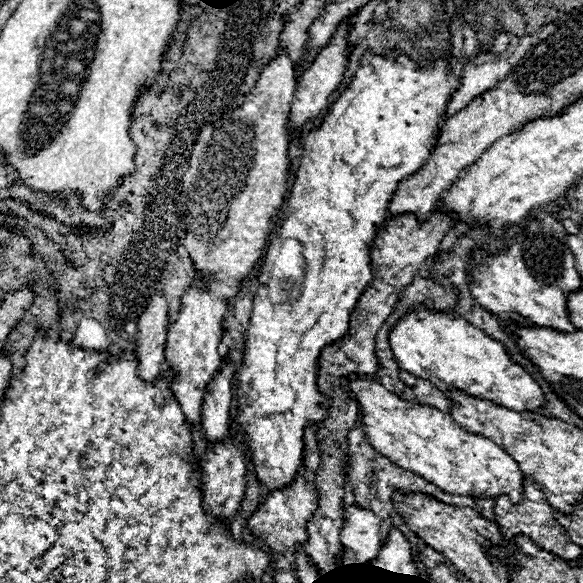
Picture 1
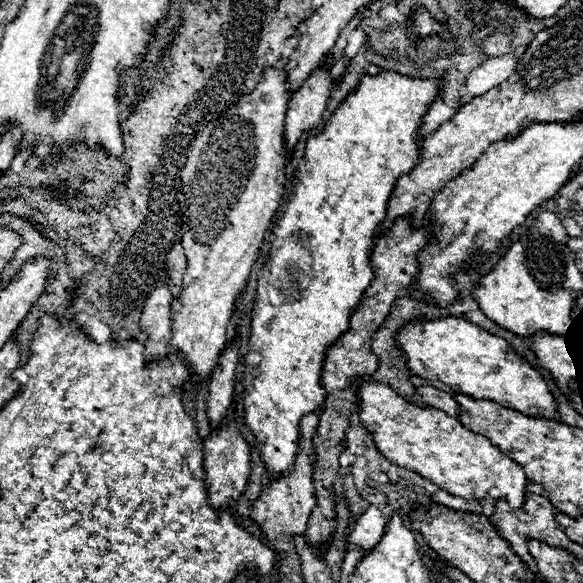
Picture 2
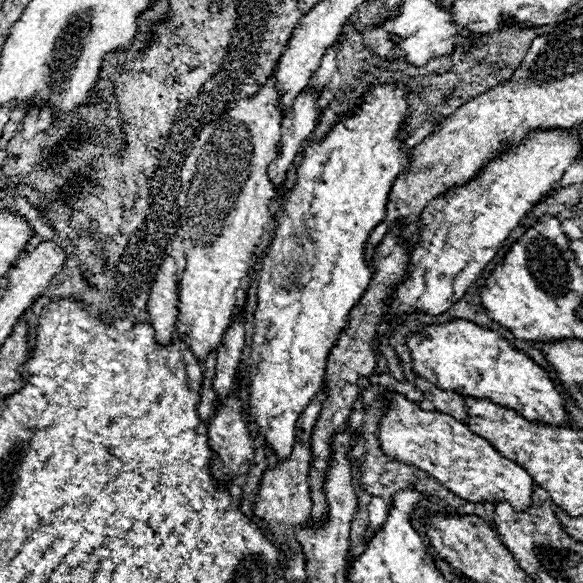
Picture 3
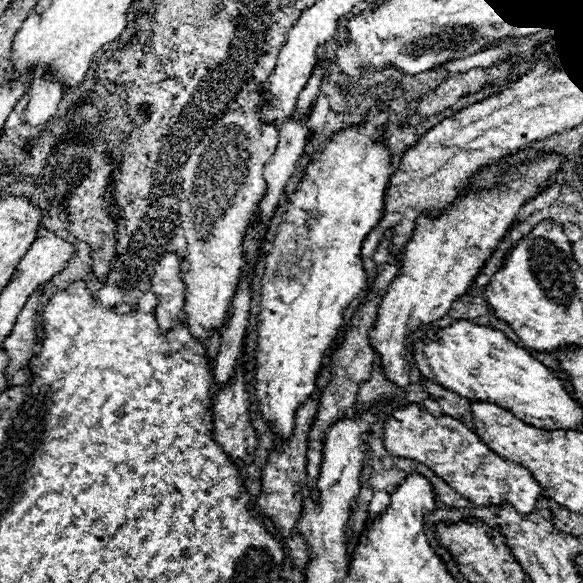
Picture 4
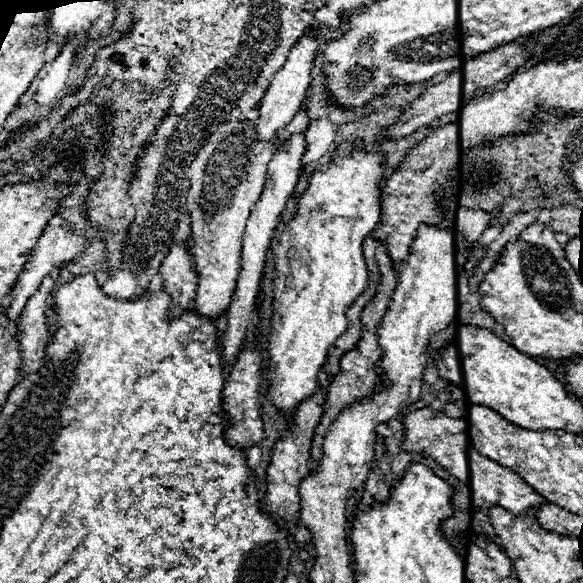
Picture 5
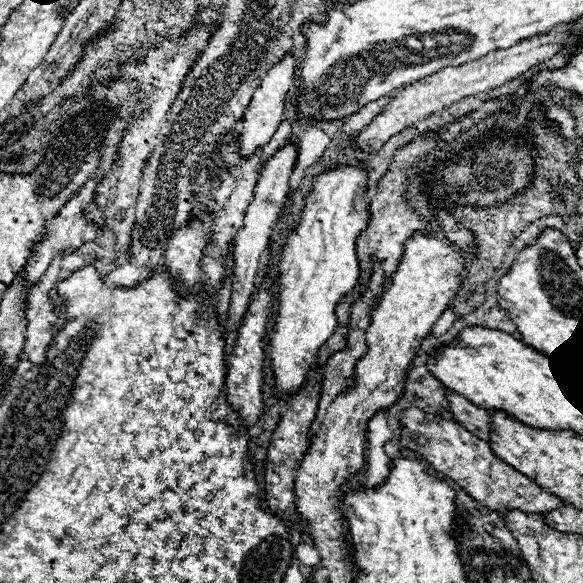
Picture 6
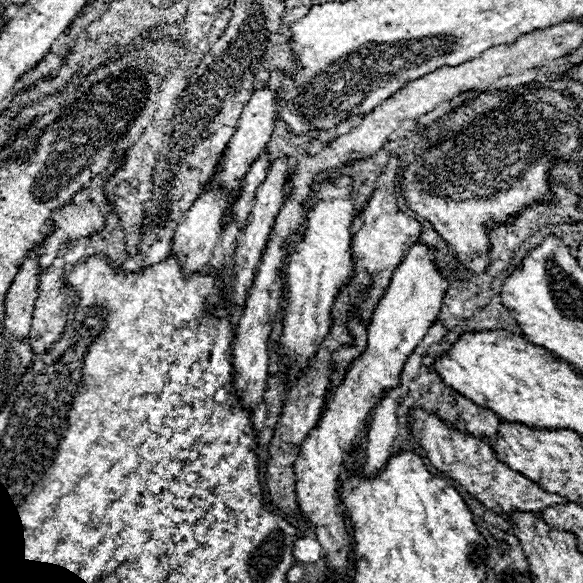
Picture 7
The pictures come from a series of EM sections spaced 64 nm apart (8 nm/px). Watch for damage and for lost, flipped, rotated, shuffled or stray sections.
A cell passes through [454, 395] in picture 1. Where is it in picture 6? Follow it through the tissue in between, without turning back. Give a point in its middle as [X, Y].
[567, 465]

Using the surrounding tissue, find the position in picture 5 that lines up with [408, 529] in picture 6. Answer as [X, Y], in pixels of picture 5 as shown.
[414, 529]

